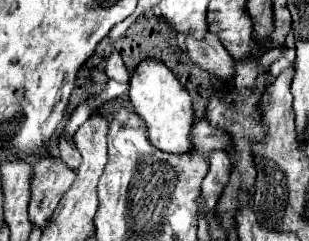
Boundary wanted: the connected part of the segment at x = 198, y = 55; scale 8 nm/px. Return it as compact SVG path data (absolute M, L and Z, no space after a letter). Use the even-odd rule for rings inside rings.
M208 32L204 40L194 40L192 36L186 38L186 52L190 60L206 70L212 78L230 78L234 74L234 62L230 54L220 44L218 36Z

